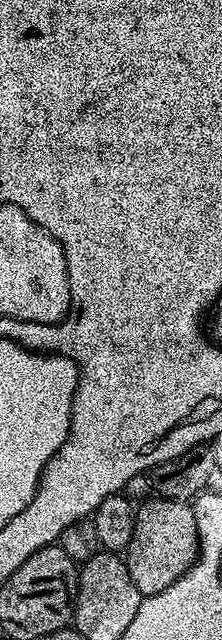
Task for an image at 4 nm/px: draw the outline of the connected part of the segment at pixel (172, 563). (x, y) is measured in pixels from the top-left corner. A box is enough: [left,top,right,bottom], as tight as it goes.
[123,495,199,598]

